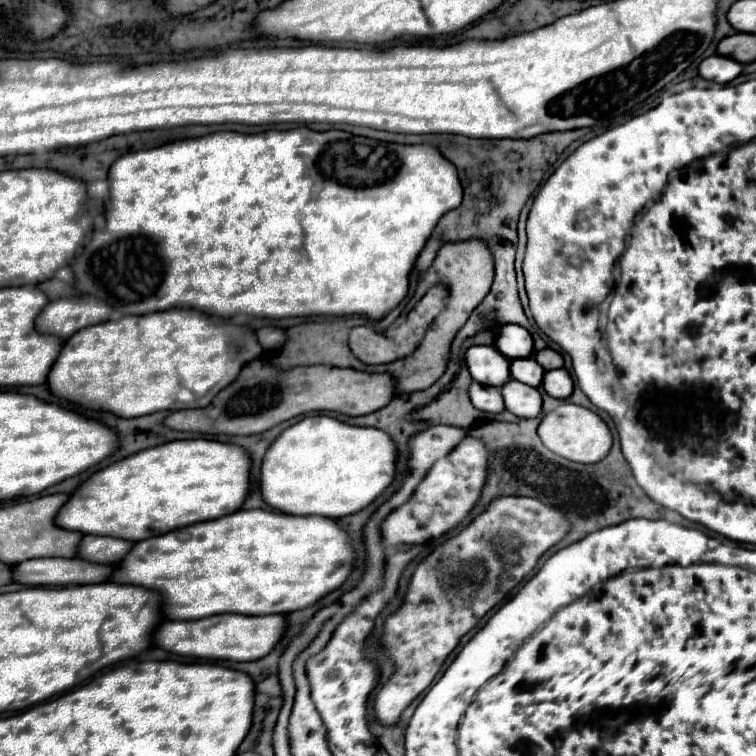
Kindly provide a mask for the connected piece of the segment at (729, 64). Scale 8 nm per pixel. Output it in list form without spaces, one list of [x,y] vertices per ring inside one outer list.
[[[712,55],[700,63],[700,77],[716,83],[730,83],[742,73],[742,63],[722,57],[722,55]]]

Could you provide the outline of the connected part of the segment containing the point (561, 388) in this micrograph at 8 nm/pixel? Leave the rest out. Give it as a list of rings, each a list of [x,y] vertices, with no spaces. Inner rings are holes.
[[[554,369],[544,375],[542,387],[546,389],[548,395],[556,399],[566,399],[572,395],[572,377],[568,375],[566,369]]]

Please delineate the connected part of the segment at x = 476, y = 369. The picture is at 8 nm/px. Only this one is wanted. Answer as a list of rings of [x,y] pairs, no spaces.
[[[470,347],[466,365],[474,381],[490,387],[504,387],[510,381],[510,361],[494,347]]]

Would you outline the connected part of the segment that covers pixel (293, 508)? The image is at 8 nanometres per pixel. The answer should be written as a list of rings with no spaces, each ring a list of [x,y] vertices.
[[[314,415],[288,427],[266,451],[262,497],[282,513],[342,519],[368,507],[396,477],[396,443],[376,427],[348,425],[330,415]]]

